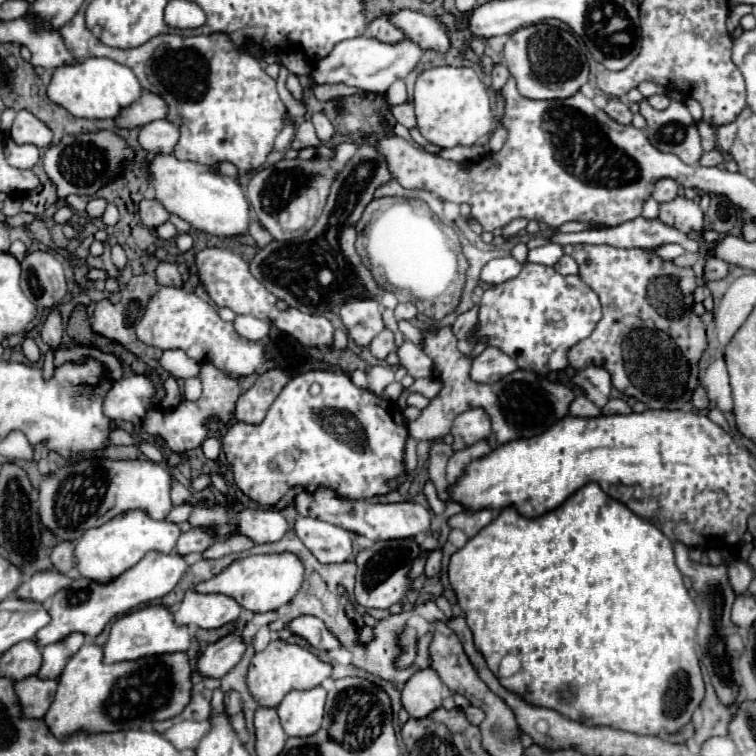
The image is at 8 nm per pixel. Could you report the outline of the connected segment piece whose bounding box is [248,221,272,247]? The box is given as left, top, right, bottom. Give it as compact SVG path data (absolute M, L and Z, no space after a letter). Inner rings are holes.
M252 221L250 223L250 227L248 227L248 233L256 239L256 243L258 243L258 247L266 247L270 241L272 241L272 237L270 237L270 233L258 223L258 221Z

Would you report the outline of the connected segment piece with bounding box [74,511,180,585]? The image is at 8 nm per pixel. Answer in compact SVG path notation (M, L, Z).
M128 511L124 515L110 519L102 527L88 529L82 535L82 539L74 545L76 571L94 583L106 585L116 577L120 577L124 571L128 571L130 567L134 567L150 551L172 553L178 535L180 531L178 531L178 525L174 523L154 521L144 511Z

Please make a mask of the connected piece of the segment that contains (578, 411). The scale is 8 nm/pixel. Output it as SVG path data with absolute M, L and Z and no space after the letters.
M578 395L570 405L570 415L574 415L574 417L598 417L600 409L592 401L588 401L584 395Z

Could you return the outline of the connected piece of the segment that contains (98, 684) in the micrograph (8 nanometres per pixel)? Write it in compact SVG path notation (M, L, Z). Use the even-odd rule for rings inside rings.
M82 645L82 649L68 661L66 669L58 679L58 689L54 701L44 717L50 733L58 741L72 737L78 731L84 733L114 733L124 729L140 729L144 721L160 721L178 715L190 701L190 663L186 653L170 653L170 655L154 655L142 657L138 661L122 661L106 665L102 663L102 649L96 645Z

